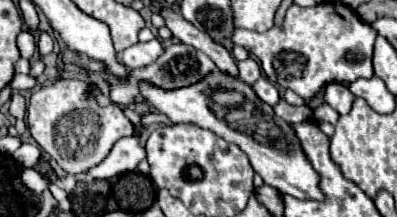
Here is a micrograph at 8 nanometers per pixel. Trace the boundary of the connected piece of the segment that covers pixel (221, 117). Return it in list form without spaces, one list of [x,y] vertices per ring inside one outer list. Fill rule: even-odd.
[[[212,70],[200,82],[174,90],[158,88],[146,80],[140,80],[138,88],[144,102],[148,102],[156,112],[166,114],[174,124],[192,122],[200,128],[212,130],[226,142],[236,144],[250,158],[254,172],[258,172],[264,182],[268,186],[274,186],[278,192],[292,194],[300,200],[324,198],[318,186],[320,176],[316,174],[316,170],[312,170],[308,158],[300,150],[298,138],[290,124],[278,118],[272,106],[260,102],[260,98],[252,94],[252,86],[248,86],[240,78],[230,76],[222,70]]]

